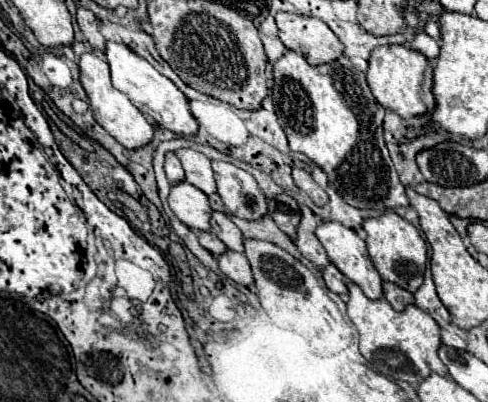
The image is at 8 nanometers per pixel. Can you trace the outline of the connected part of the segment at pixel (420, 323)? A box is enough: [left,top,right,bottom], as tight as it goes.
[345,280,447,386]

